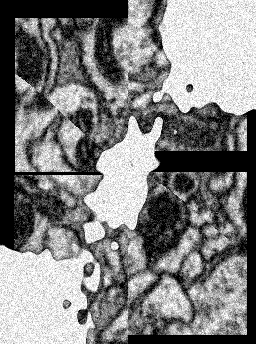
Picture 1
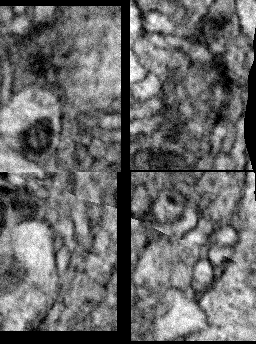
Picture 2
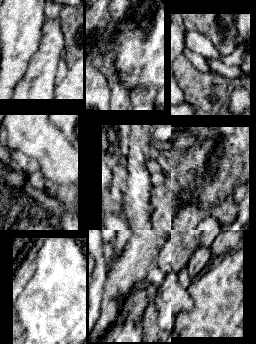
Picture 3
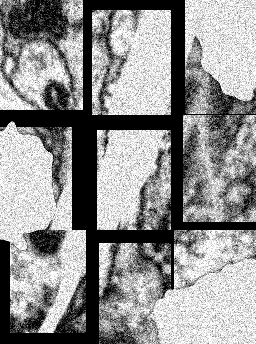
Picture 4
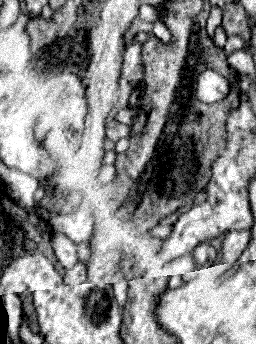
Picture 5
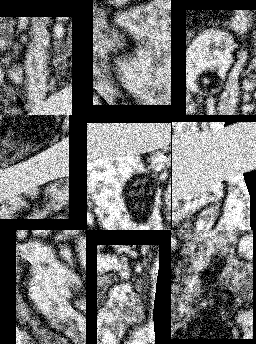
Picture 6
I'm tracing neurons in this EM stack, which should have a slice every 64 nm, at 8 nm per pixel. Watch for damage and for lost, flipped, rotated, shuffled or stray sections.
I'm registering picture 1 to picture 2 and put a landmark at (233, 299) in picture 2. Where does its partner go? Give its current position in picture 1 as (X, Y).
(219, 296)

